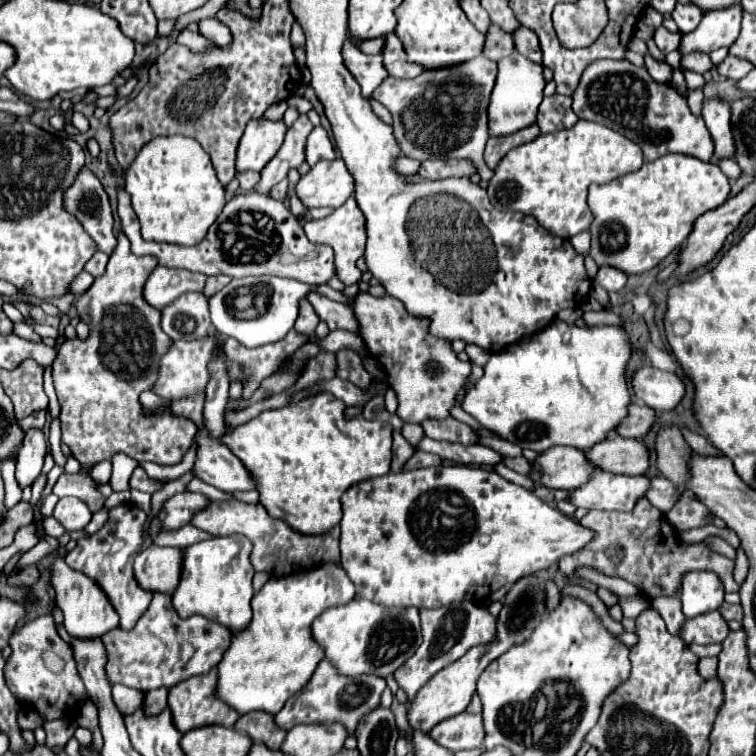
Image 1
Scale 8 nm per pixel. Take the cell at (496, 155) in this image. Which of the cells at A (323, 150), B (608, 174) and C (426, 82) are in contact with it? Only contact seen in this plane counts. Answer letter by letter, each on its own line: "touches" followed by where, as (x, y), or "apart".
A: apart
B: touches (515, 147)
C: touches (484, 150)

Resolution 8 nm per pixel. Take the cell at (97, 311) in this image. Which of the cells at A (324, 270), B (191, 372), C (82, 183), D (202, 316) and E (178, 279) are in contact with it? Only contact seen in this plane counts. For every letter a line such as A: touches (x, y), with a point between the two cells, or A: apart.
A: touches (136, 253)
B: touches (159, 362)
C: touches (115, 246)
D: touches (162, 329)
E: touches (144, 297)

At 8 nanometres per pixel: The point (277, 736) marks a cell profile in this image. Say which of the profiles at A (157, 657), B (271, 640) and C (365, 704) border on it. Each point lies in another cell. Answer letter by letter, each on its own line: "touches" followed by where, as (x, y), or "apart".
A: apart
B: touches (258, 710)
C: touches (278, 725)

